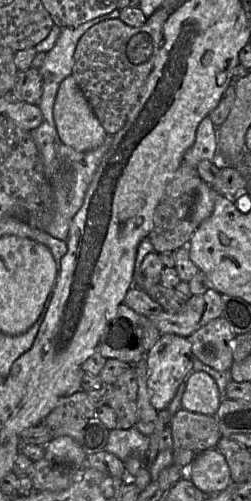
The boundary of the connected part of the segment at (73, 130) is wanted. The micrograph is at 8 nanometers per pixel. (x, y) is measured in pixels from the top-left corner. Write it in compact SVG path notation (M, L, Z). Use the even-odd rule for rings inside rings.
M72 74L59 86L53 114L58 135L67 146L88 152L103 143L106 132Z

